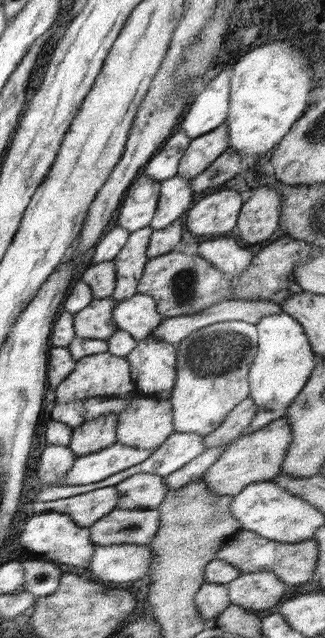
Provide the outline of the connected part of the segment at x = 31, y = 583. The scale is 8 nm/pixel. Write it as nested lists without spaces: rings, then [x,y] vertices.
[[[25,560],[22,564],[25,571],[25,591],[36,597],[46,597],[58,589],[61,567],[53,562],[43,560]]]

